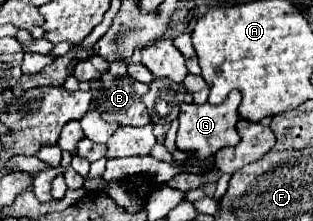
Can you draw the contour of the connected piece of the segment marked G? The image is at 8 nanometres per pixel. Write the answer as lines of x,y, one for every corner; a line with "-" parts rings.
230,91
230,97
224,99
220,105
194,105
194,103
182,103
180,115
178,115
178,137
176,147
184,153
192,153
196,159
204,161
212,155
216,155
222,147
234,147
240,141
240,135
236,133
238,123
238,105
242,95
238,91

